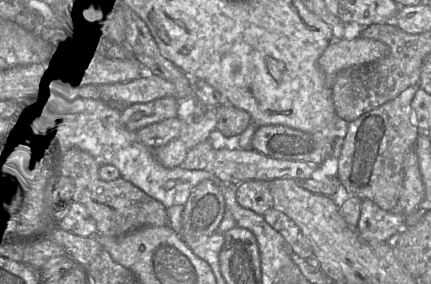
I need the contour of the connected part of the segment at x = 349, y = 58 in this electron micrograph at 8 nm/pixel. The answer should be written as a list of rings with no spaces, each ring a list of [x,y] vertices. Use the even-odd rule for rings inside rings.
[[[356,37],[355,39],[333,40],[318,59],[320,69],[332,89],[335,76],[348,68],[367,65],[386,57],[390,52],[388,45],[374,39]]]

